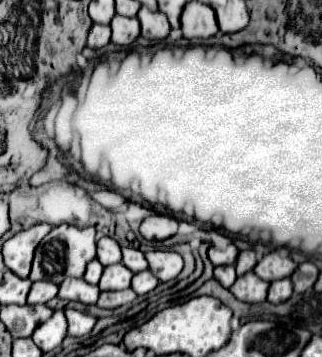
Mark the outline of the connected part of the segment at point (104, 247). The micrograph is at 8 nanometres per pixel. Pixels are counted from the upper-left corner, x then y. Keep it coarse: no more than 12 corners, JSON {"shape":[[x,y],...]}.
{"shape":[[111,237],[97,241],[101,265],[121,261],[121,247]]}

